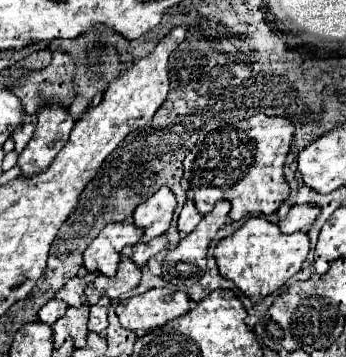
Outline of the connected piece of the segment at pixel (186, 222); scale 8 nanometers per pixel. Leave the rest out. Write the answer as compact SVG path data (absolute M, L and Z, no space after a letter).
M186 200L184 208L180 212L180 218L178 218L178 230L182 234L188 234L188 232L192 232L198 226L200 220L202 220L202 214L196 210L194 200Z

